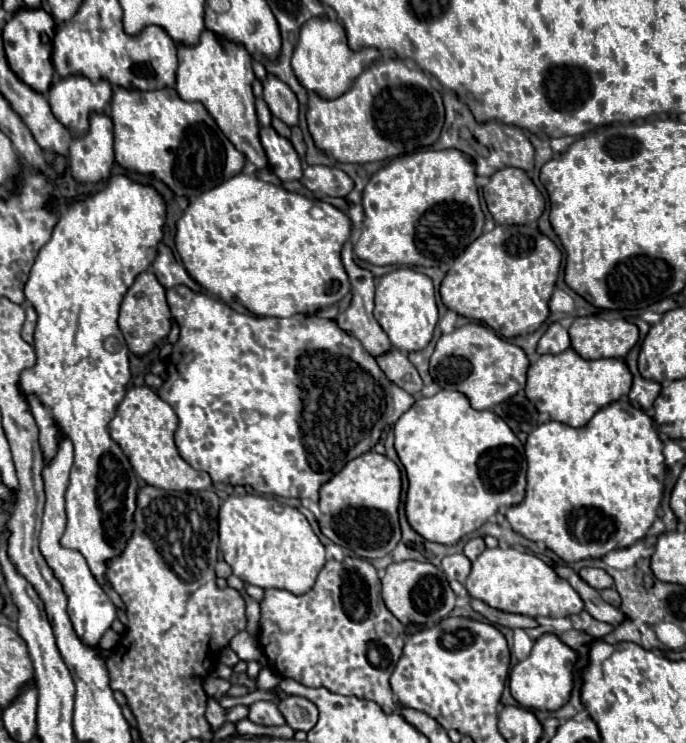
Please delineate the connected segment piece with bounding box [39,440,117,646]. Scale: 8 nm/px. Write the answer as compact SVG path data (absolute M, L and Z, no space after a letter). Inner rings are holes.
M63 440L59 444L57 456L51 460L51 464L47 468L43 468L43 480L45 480L45 494L47 494L47 502L45 502L45 514L43 514L43 528L41 528L41 536L39 536L39 548L41 554L45 556L47 564L53 568L57 580L63 584L63 590L69 598L67 604L67 612L71 616L73 628L77 632L77 636L89 644L89 646L97 646L99 638L105 634L105 630L109 630L111 622L117 618L115 606L109 600L109 596L103 592L103 588L99 586L99 582L93 578L85 556L79 550L71 550L71 548L63 548L59 544L59 538L65 532L67 526L67 514L65 514L65 492L67 492L67 484L69 484L69 470L73 464L73 444L69 440Z

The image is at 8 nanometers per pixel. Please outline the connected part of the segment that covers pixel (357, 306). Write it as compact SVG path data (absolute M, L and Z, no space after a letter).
M347 240L345 246L343 246L343 252L341 252L341 260L343 260L343 266L349 274L349 280L351 280L351 292L353 292L353 300L351 300L351 306L339 314L335 318L335 322L339 324L339 328L343 328L343 332L347 332L349 336L355 336L363 348L371 354L371 356L379 356L383 352L387 352L391 348L391 342L389 342L389 336L383 332L383 328L379 326L379 322L373 318L373 296L375 296L375 276L365 270L365 268L359 268L355 264L355 258L353 258L353 244Z

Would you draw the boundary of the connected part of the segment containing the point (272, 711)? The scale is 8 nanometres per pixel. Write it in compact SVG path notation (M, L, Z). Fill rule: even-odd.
M259 700L249 706L249 720L255 724L265 724L265 726L285 724L285 718L277 710L277 706L273 702L265 702L265 700Z

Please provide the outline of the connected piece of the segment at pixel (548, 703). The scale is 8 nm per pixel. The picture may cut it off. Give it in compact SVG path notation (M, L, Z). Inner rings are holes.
M543 634L529 658L525 658L523 662L515 664L511 674L509 674L509 688L511 688L511 696L525 708L531 710L559 710L565 702L569 702L571 698L571 690L573 690L573 664L577 662L579 654L577 650L569 648L565 642L561 642L559 636L555 634Z

